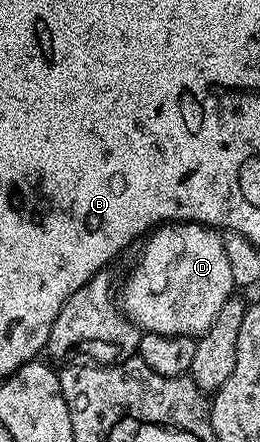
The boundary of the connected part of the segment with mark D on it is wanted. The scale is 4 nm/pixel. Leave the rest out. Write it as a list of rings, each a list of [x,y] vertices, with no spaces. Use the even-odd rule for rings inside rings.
[[[196,222],[168,223],[154,229],[145,241],[147,242],[135,268],[121,288],[119,302],[122,313],[144,333],[200,337],[211,326],[219,309],[232,297],[235,290],[224,237],[214,227]]]

